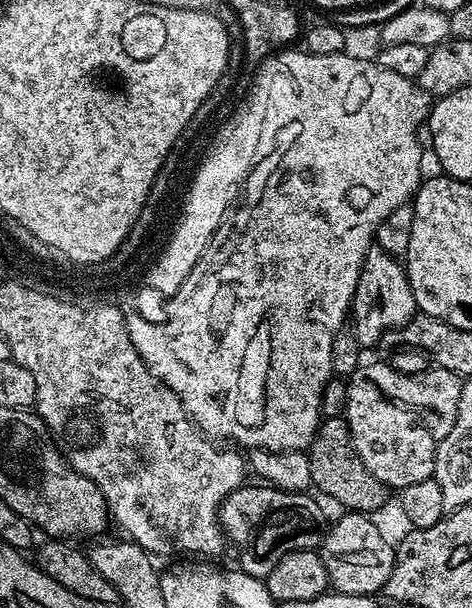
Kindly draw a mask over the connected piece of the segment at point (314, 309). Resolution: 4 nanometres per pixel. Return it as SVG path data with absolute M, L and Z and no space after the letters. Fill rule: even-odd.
M284 48L278 51L279 62L283 62L283 70L287 70L287 74L283 74L283 82L279 82L279 84L289 84L289 86L303 86L303 88L307 88L309 102L319 102L321 108L323 108L323 114L303 114L303 124L305 124L305 144L303 144L303 150L295 150L295 160L291 162L291 168L287 166L283 169L283 172L277 174L276 178L266 178L261 182L262 186L259 190L260 198L255 204L252 227L249 228L248 236L243 239L243 243L239 246L238 253L235 254L233 261L226 267L226 269L222 270L222 273L215 274L215 278L211 278L211 282L207 282L207 286L203 286L203 290L199 290L199 294L195 294L195 298L191 298L191 306L187 306L187 310L183 310L179 314L172 313L170 315L171 326L147 326L147 320L141 320L141 316L138 312L131 312L131 314L128 313L126 315L127 331L129 332L129 340L133 340L133 348L137 348L137 352L141 356L143 363L149 368L149 372L153 372L153 376L157 376L164 384L166 384L166 386L173 388L175 395L183 401L185 412L191 418L192 422L194 422L204 434L210 436L212 439L227 440L223 438L232 438L233 441L240 442L240 444L235 444L238 444L240 447L247 446L246 448L250 448L251 450L306 451L311 443L314 442L315 434L319 431L319 424L321 421L323 389L328 380L333 376L331 372L331 339L334 335L338 334L340 330L344 329L345 322L343 322L343 317L348 317L351 309L351 297L355 294L357 280L361 276L363 257L367 255L367 249L375 242L377 228L387 219L389 212L393 212L393 208L401 208L402 206L408 205L408 203L414 199L415 192L421 185L421 179L424 177L423 146L419 143L418 130L422 131L424 129L427 116L431 113L433 105L432 95L426 94L419 85L412 81L412 79L406 78L405 76L397 76L397 72L389 72L384 66L380 66L378 61L371 60L371 62L366 62L363 58L354 58L354 56L351 55L351 52L321 56L320 54L309 53L306 48L299 48L299 50L295 49L296 48Z

